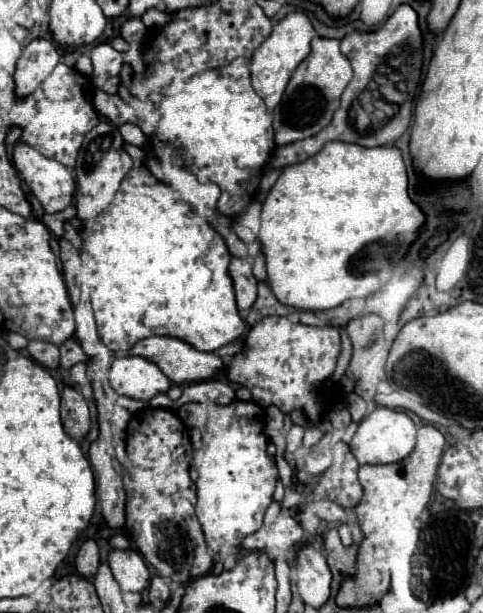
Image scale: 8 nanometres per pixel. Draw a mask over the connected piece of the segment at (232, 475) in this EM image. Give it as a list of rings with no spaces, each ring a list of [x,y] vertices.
[[[254,401],[208,407],[204,447],[193,453],[190,477],[198,487],[195,513],[212,551],[240,547],[246,535],[262,527],[264,511],[272,503],[278,469],[266,453],[268,441],[256,415],[264,415],[264,409]]]

